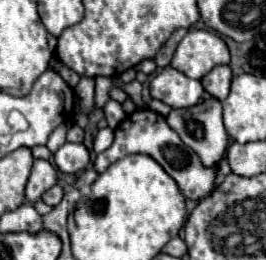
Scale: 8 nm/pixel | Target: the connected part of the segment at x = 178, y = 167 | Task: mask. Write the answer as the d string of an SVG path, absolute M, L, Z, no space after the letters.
M149 108L145 110L135 110L131 112L115 130L115 140L111 144L111 148L107 148L105 152L97 154L95 158L95 172L105 172L115 160L125 158L129 154L147 154L151 156L179 186L179 190L191 198L191 200L201 200L205 196L211 194L213 190L213 178L215 178L215 170L207 170L201 166L201 160L197 158L197 154L193 150L189 150L189 146L183 144L183 140L179 138L179 134L169 128L169 124L165 122L165 118Z

